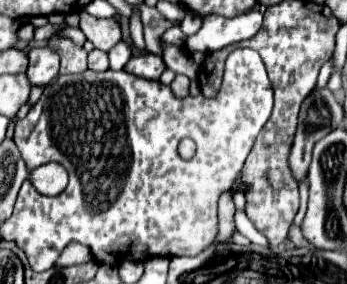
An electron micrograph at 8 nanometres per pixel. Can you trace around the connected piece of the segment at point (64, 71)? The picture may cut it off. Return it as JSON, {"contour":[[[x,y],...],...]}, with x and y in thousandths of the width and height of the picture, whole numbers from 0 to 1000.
{"contour":[[[144,130],[138,158],[161,165],[173,187],[173,264],[207,264],[207,257],[242,257],[248,236],[248,180],[219,165],[202,137],[173,137],[173,130]]]}

